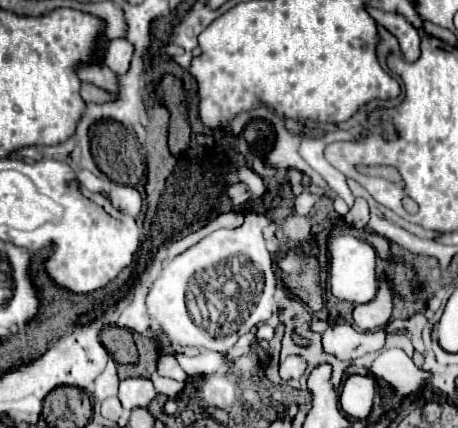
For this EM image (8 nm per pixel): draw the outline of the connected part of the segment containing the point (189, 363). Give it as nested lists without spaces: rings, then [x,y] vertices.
[[[177,350],[174,357],[189,377],[206,375],[208,374],[208,371],[215,372],[223,364],[226,364],[233,359],[233,356],[231,356],[229,353],[227,355],[223,355],[218,352],[214,352],[213,355],[200,354],[196,357],[190,358],[185,356],[181,350]]]

